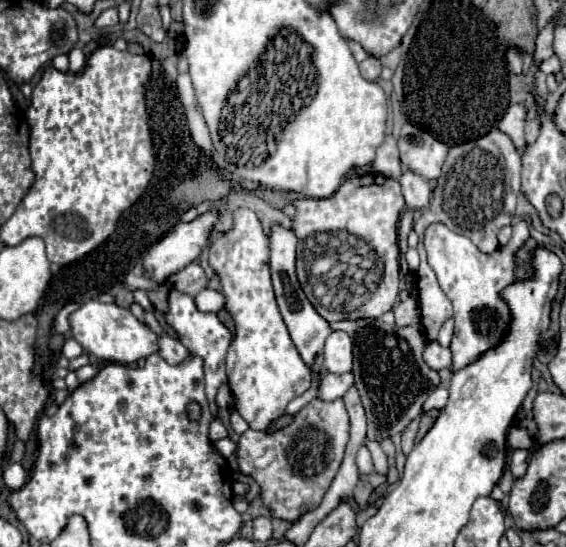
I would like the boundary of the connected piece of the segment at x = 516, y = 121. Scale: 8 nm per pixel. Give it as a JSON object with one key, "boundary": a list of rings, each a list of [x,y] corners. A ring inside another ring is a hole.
{"boundary":[[[521,104],[509,106],[503,120],[497,124],[497,130],[507,134],[519,152],[521,152],[521,148],[525,148],[523,128],[525,128],[525,106],[521,106]]]}

